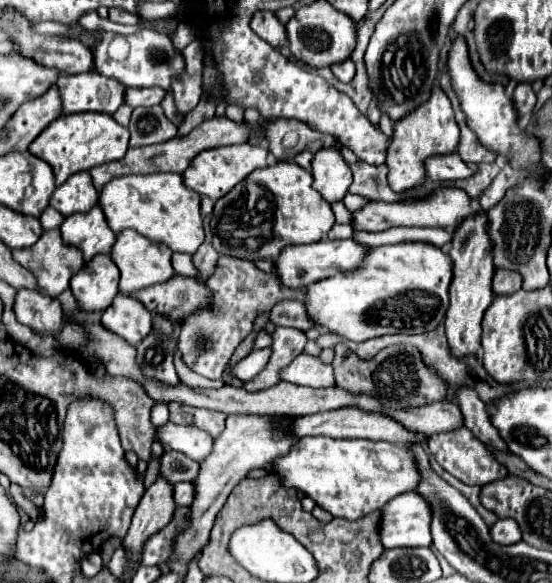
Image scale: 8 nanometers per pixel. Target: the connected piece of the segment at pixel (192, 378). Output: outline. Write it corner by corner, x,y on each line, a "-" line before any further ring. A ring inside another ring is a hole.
178,349
174,351
174,367
176,367
176,373
178,373
180,383
184,383
184,385
188,385
188,387
190,387
190,385
198,385
198,387
212,387
212,389
216,389
216,387
222,387
222,385
224,385
222,381
210,381
210,379
198,375
198,373
192,373
192,371
184,365
182,355
180,355

